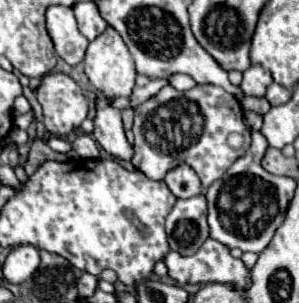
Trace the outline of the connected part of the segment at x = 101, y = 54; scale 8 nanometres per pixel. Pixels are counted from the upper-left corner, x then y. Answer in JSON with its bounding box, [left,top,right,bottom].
[84,27,134,97]

